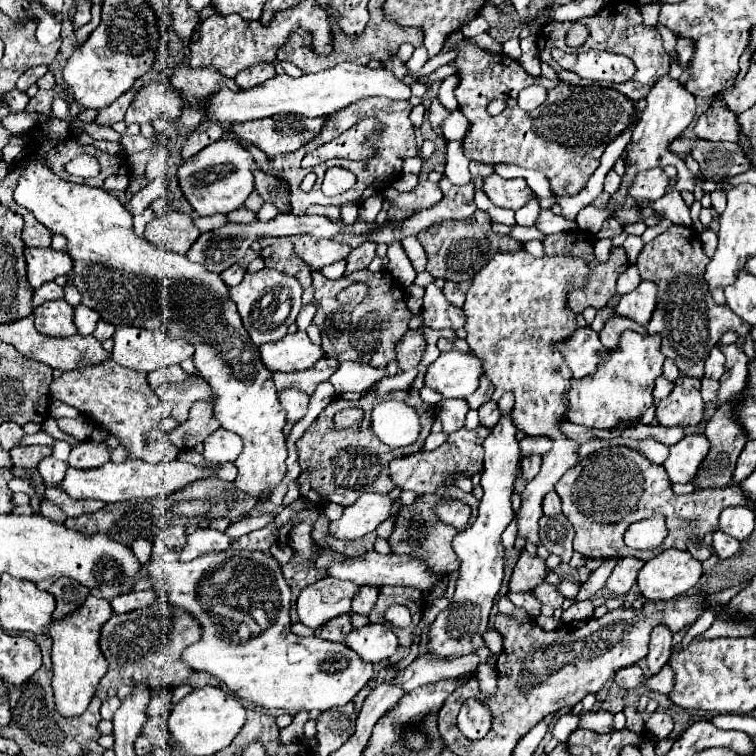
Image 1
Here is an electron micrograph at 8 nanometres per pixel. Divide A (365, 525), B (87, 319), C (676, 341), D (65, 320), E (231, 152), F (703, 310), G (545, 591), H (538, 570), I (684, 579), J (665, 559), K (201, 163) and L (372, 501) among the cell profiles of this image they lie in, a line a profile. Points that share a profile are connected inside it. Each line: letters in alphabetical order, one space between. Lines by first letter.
A L
B
C F
D
E K
G
H
I J

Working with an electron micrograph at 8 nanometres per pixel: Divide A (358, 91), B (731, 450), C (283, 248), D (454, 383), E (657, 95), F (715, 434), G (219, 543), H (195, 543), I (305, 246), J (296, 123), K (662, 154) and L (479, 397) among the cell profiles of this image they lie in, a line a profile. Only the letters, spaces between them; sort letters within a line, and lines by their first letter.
A
B F
C
D
E K
G H
I
J
L

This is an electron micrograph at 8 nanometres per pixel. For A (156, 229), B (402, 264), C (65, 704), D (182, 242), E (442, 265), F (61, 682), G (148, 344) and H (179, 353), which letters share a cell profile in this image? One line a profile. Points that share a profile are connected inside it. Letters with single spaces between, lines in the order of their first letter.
A D
B
C F
E
G H

